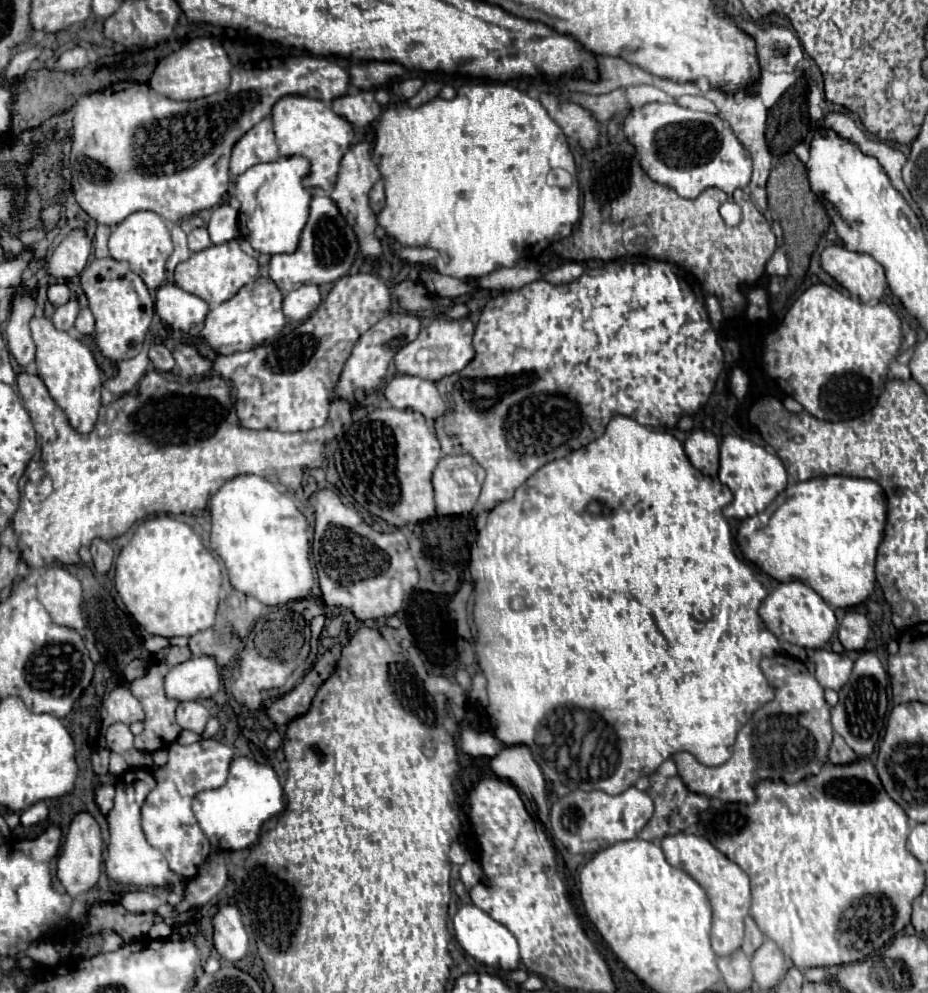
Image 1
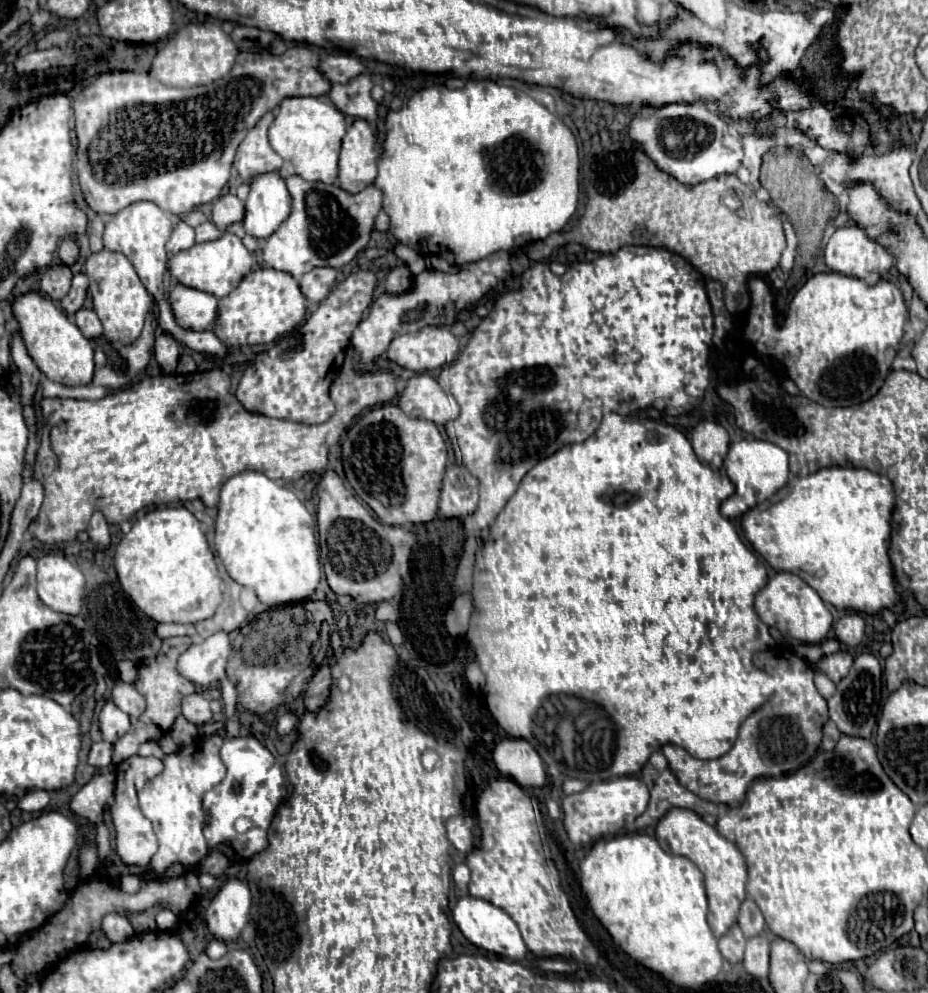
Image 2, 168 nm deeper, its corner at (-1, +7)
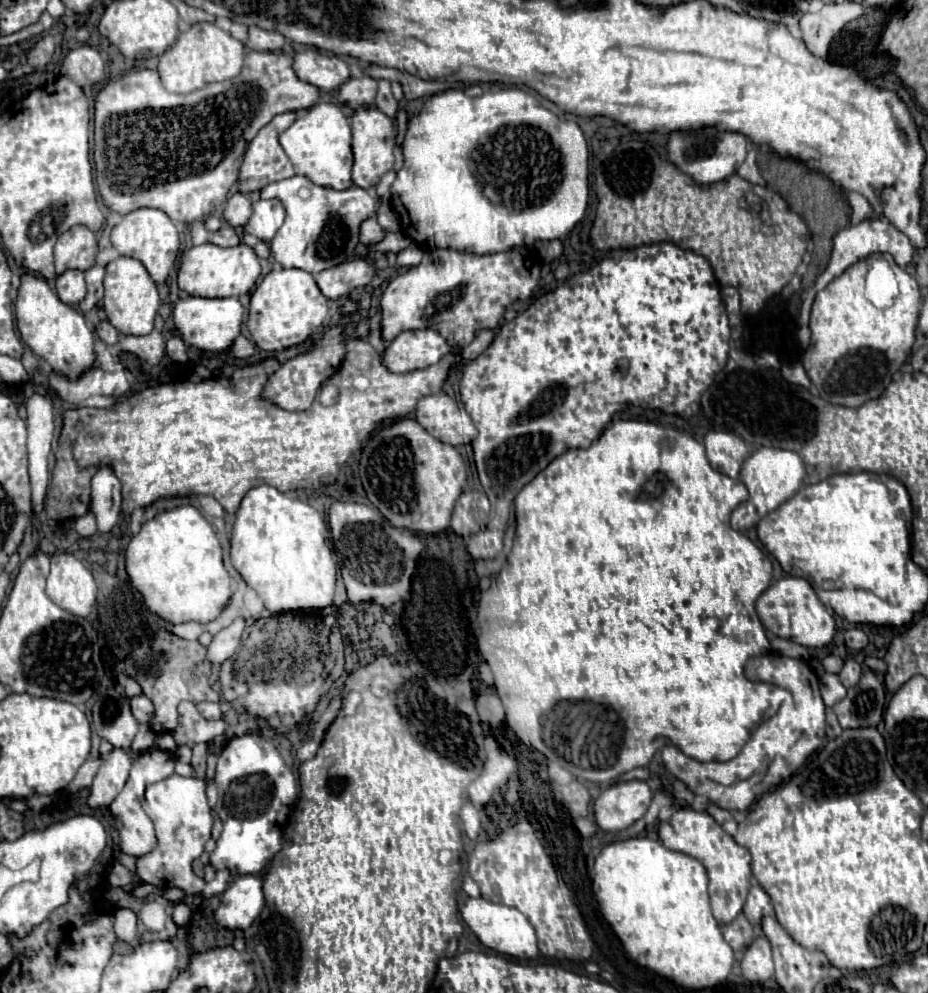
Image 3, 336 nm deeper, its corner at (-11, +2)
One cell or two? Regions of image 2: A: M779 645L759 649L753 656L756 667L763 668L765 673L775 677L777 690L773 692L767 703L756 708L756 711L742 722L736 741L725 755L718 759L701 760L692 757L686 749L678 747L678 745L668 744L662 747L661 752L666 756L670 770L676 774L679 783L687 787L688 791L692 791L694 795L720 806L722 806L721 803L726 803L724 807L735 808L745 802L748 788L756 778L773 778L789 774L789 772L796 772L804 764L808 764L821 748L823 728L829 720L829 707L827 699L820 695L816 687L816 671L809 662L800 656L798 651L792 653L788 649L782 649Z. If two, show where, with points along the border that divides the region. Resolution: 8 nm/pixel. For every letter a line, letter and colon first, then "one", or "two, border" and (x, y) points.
A: one

